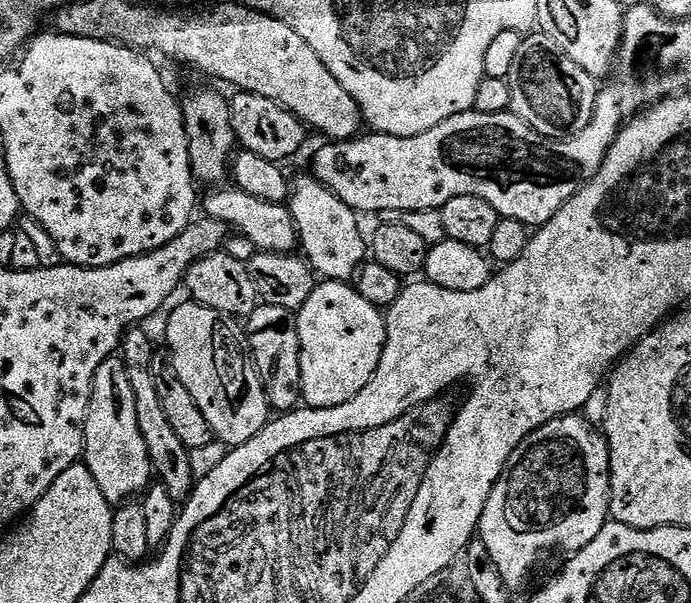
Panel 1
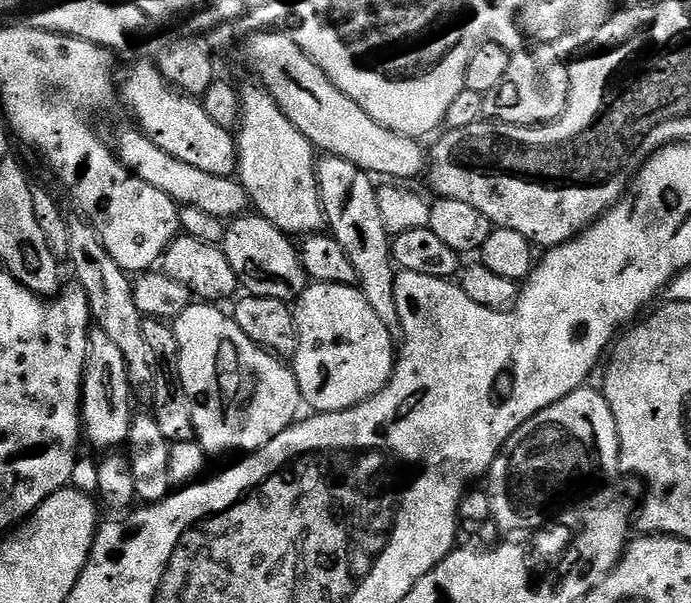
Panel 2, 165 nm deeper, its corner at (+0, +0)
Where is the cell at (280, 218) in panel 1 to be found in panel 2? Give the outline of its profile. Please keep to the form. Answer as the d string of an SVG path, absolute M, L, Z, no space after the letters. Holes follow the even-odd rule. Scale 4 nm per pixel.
M129 126L129 128L124 128L117 134L116 144L114 140L114 151L120 157L121 162L135 176L142 178L142 182L154 186L154 190L162 190L162 194L166 194L180 208L203 210L205 214L214 214L214 218L225 222L231 221L235 217L243 216L249 211L250 201L239 179L232 176L206 174L203 170L198 170L195 166L188 165L187 162L181 162L178 158L174 158L174 154L166 154L166 150L158 150L158 146L154 146L154 142L150 142L150 138L146 138L144 133L135 127Z

